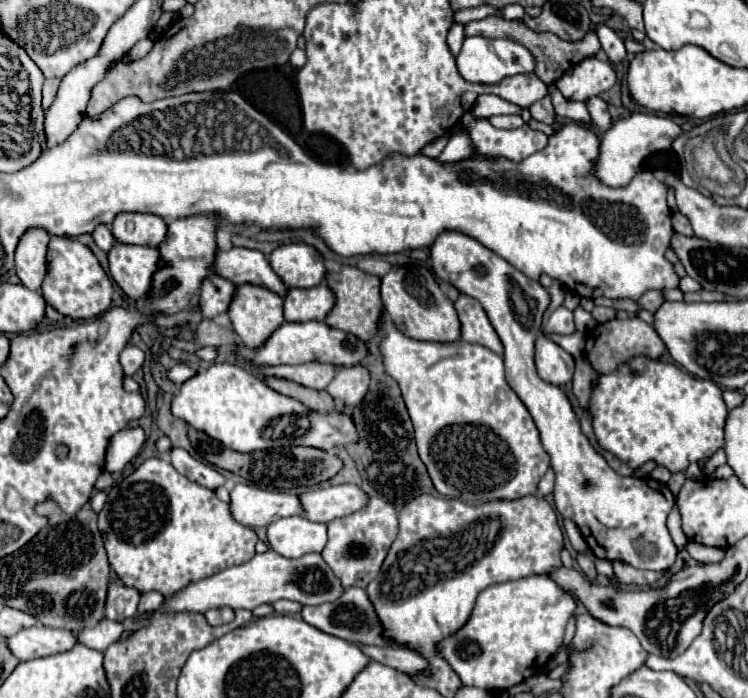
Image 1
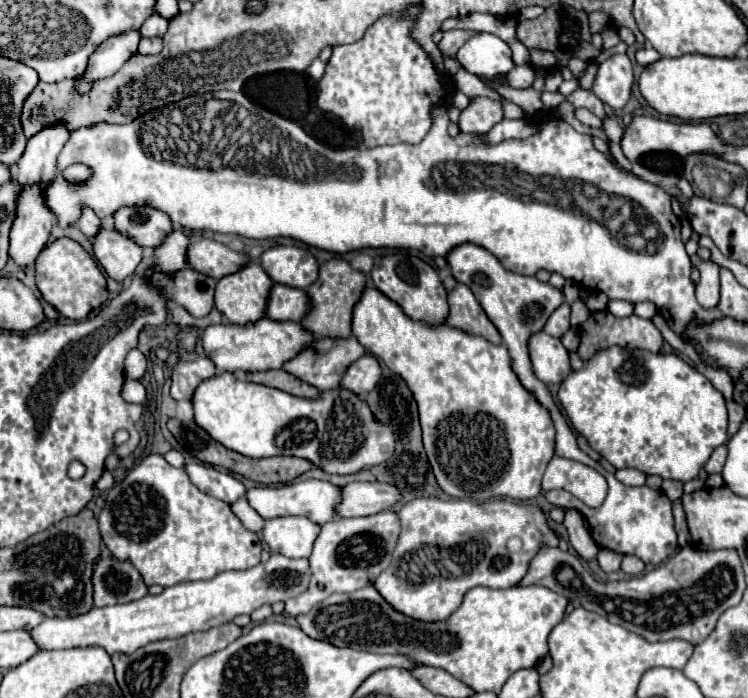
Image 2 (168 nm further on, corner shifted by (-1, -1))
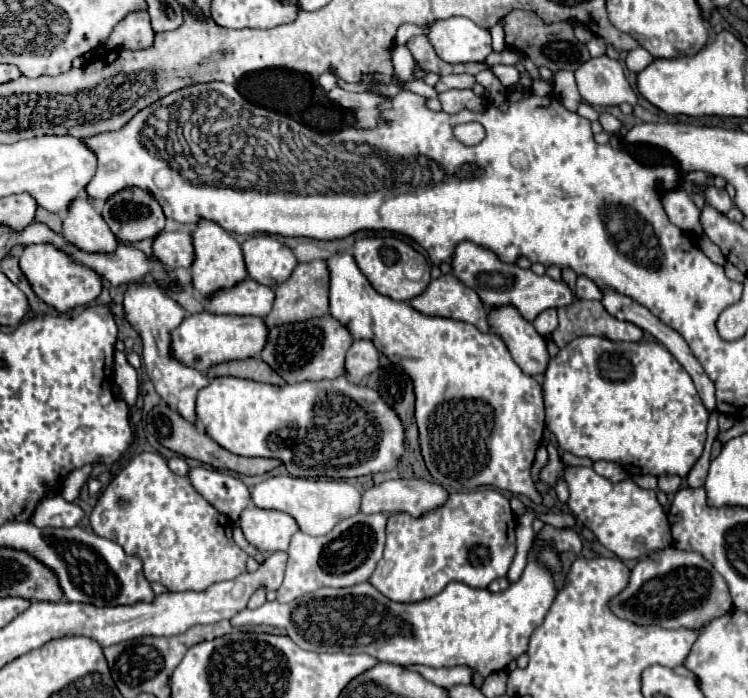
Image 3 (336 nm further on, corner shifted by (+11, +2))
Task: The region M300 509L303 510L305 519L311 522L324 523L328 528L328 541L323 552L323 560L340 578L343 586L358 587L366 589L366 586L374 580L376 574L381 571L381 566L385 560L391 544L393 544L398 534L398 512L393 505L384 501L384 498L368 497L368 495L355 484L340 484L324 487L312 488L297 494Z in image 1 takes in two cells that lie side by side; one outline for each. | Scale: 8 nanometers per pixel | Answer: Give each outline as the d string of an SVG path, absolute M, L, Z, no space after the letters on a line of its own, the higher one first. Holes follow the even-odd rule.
M327 484L297 495L305 519L324 524L353 514L368 502L368 495L355 484Z
M368 497L363 508L353 514L335 518L326 526L328 541L323 552L320 552L323 560L338 575L343 586L366 589L369 582L381 571L391 544L397 538L398 512L384 498Z

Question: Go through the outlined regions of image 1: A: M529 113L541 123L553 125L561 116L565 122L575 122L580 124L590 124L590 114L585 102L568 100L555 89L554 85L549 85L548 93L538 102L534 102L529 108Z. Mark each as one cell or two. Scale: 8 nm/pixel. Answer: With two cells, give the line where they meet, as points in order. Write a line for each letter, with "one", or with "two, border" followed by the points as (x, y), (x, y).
A: two, border (548, 92), (551, 96), (553, 111), (557, 119)

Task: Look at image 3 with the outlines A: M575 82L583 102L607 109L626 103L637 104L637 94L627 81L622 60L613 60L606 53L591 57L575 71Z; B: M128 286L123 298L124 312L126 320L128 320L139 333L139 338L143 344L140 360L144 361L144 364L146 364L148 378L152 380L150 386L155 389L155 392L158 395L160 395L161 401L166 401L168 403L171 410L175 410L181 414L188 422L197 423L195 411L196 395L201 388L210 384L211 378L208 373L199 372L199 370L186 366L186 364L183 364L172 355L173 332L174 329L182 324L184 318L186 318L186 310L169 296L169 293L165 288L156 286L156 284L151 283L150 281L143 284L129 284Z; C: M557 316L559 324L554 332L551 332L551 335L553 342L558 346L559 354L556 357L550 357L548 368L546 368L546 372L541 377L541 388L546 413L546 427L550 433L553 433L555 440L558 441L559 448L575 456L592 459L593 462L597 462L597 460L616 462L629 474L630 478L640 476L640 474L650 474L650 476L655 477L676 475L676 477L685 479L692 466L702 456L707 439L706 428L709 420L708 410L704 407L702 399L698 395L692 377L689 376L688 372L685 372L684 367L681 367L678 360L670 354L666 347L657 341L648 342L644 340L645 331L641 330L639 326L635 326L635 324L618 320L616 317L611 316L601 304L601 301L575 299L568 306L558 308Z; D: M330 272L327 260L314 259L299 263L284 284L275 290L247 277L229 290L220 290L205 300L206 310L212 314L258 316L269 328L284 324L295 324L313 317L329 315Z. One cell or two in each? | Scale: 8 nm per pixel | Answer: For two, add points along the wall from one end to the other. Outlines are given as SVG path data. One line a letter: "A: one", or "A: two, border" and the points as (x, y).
A: one
B: one
C: two, border (643, 340), (614, 341), (599, 335), (580, 335), (559, 349)
D: two, border (274, 290), (271, 310), (263, 318)

